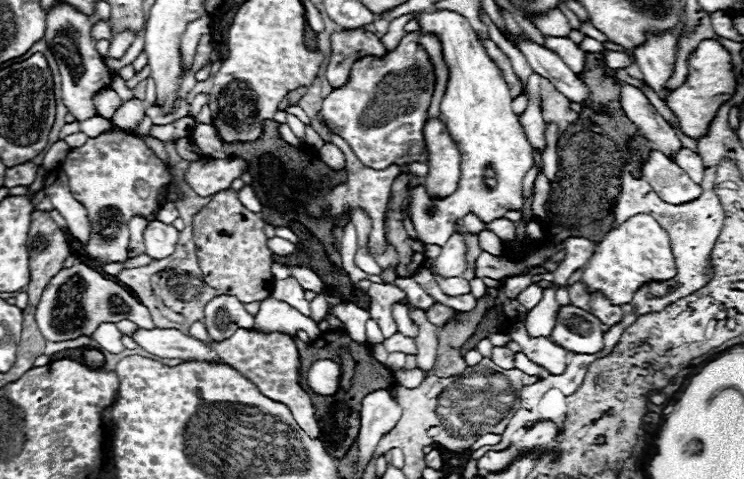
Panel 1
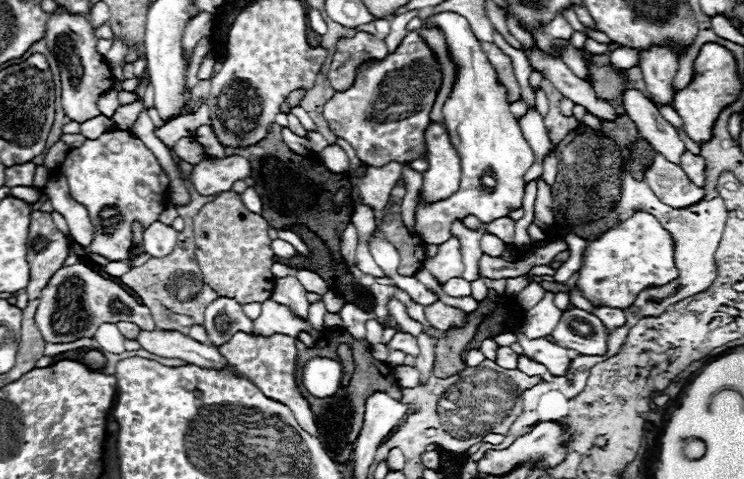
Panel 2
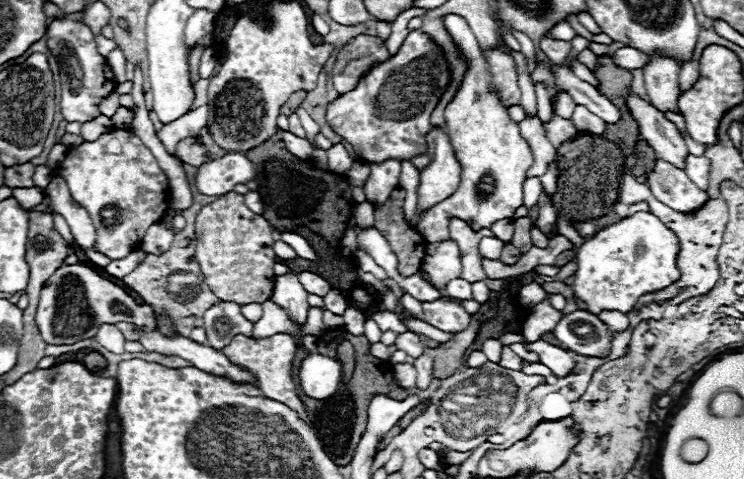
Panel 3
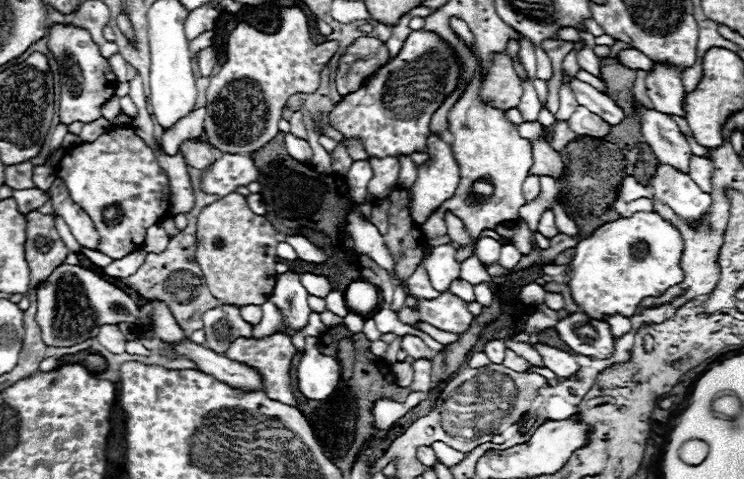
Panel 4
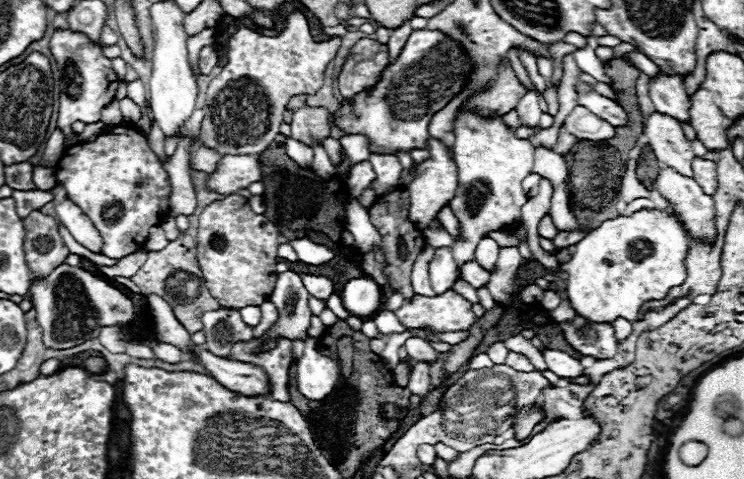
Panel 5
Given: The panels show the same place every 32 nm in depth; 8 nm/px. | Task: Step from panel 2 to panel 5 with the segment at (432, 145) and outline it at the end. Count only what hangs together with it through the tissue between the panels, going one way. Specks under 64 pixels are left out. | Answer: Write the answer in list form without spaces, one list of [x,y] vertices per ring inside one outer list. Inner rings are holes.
[[[434,138],[428,140],[428,150],[430,150],[430,158],[424,160],[422,164],[418,164],[418,174],[412,180],[412,184],[406,188],[410,194],[408,218],[420,230],[424,230],[436,218],[440,208],[446,206],[454,198],[456,186],[458,186],[458,168],[452,160],[452,152],[442,142],[438,142]]]

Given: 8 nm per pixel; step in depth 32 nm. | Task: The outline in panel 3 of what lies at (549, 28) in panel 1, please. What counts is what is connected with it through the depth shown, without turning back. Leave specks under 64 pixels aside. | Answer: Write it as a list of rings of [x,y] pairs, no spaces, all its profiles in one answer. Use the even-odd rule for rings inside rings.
[[[558,24],[558,26],[552,30],[552,38],[556,38],[556,40],[566,40],[566,42],[570,42],[574,36],[576,36],[576,30],[574,30],[570,24]]]

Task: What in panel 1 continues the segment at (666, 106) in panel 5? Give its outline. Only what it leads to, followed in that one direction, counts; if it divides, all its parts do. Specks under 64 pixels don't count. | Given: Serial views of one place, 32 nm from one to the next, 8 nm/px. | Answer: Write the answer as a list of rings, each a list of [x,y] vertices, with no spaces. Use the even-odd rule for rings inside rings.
[[[664,34],[662,38],[650,38],[644,46],[634,48],[636,64],[644,74],[644,82],[666,100],[668,88],[666,82],[674,72],[676,62],[676,38],[672,34]]]

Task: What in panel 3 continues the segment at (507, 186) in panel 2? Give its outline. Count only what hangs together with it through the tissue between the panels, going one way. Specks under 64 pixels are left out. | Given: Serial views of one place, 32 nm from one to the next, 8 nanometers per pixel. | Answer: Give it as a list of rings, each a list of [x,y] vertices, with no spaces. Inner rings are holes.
[[[450,14],[444,18],[444,24],[464,56],[470,62],[470,70],[462,80],[462,88],[456,98],[446,108],[446,132],[450,134],[450,142],[454,152],[458,154],[458,162],[462,166],[462,178],[458,190],[444,202],[436,204],[428,210],[422,220],[416,224],[416,230],[428,242],[448,240],[448,218],[456,216],[478,232],[482,228],[490,228],[494,222],[504,218],[514,218],[514,212],[524,204],[522,184],[526,180],[526,172],[532,166],[532,150],[530,144],[520,136],[518,124],[510,120],[508,110],[500,106],[496,96],[488,94],[486,86],[490,82],[488,62],[476,44],[468,24],[464,18]],[[490,178],[492,182],[486,182]],[[482,184],[482,186],[480,186]]]

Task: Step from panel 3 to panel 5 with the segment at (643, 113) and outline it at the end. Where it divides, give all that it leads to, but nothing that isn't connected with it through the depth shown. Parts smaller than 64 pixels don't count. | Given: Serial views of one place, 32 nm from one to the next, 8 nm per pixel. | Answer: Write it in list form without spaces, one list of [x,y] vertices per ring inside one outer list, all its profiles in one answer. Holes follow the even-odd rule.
[[[652,114],[644,120],[644,134],[662,166],[668,166],[688,178],[694,176],[692,160],[696,156],[676,120],[664,114]]]

